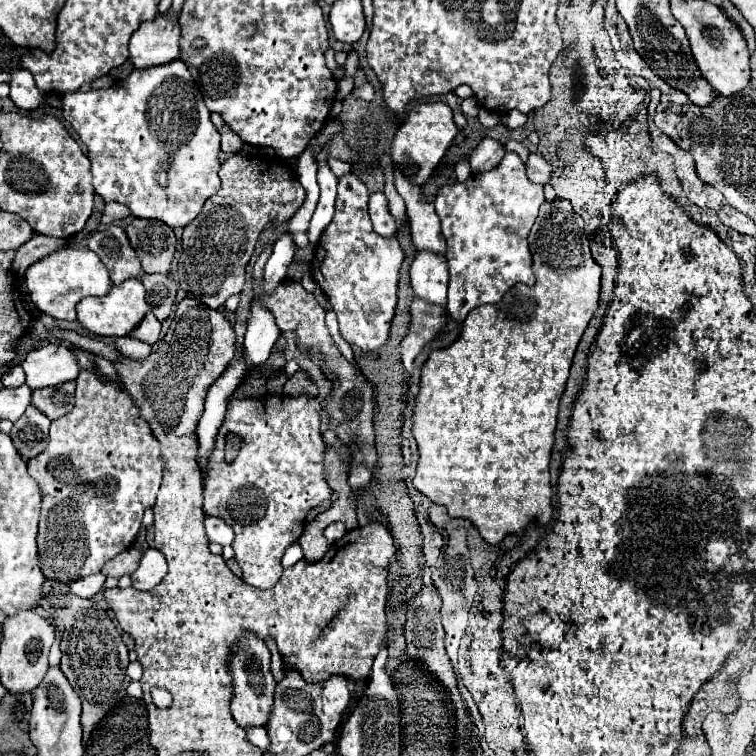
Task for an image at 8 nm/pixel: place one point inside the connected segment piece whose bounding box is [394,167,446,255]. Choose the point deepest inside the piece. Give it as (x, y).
(424, 225)

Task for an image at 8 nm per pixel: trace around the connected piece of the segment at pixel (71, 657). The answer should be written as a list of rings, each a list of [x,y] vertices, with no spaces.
[[[46,581],[40,605],[54,617],[64,621],[64,639],[60,643],[62,663],[60,669],[74,687],[78,695],[82,695],[82,727],[84,727],[84,741],[90,739],[92,729],[96,723],[126,695],[126,687],[130,683],[126,675],[128,667],[128,649],[122,643],[122,637],[108,617],[108,603],[104,595],[96,595],[90,599],[82,599],[72,595],[68,585]]]

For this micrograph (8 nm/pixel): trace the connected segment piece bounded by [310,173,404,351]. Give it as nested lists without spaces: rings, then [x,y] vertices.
[[[348,173],[340,177],[334,209],[336,209],[334,219],[318,241],[318,249],[310,269],[316,283],[328,295],[334,313],[338,315],[342,337],[364,351],[374,351],[380,345],[384,345],[388,339],[388,331],[390,331],[390,323],[392,323],[394,307],[398,299],[396,289],[398,289],[398,273],[404,259],[404,251],[396,237],[380,237],[378,233],[374,233],[370,225],[370,215],[368,215],[368,189],[356,175]]]

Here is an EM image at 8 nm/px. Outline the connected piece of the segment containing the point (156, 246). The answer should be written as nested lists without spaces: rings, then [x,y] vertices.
[[[132,219],[126,225],[126,235],[142,259],[144,273],[166,275],[170,271],[176,237],[168,225],[150,219]]]

